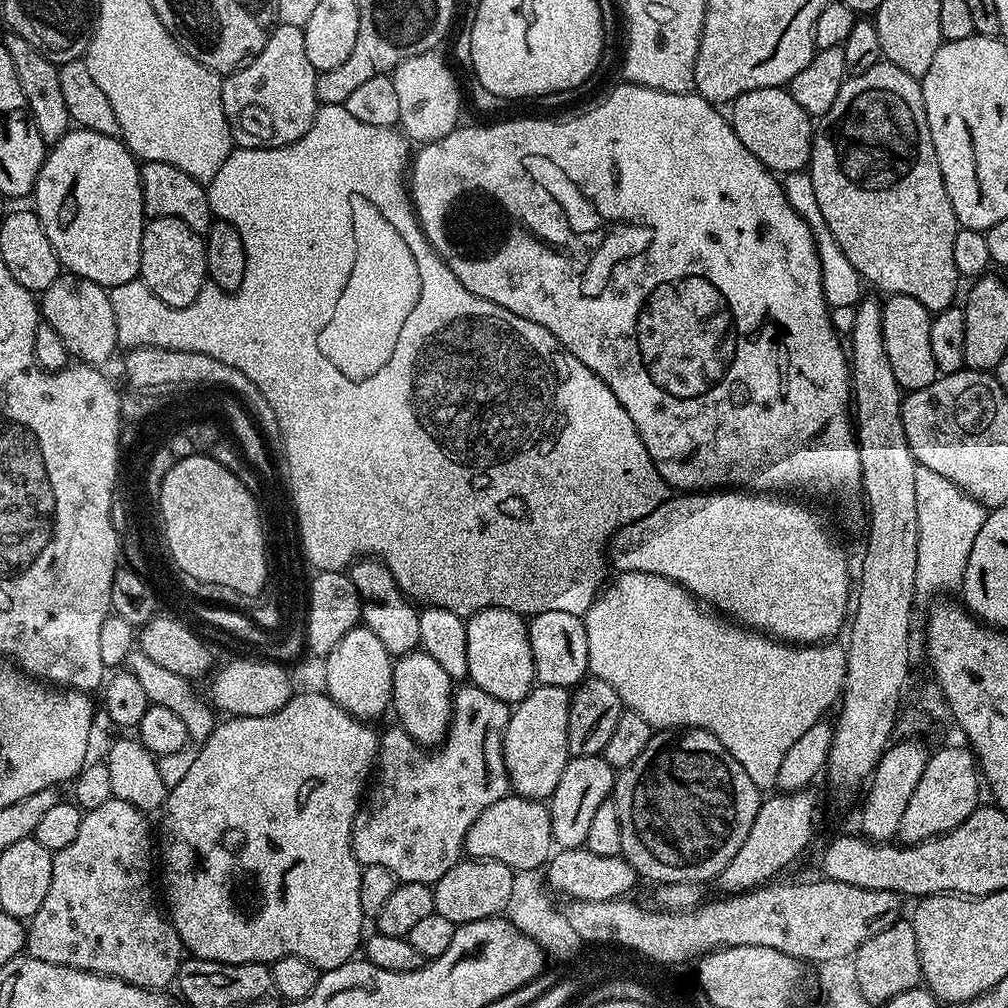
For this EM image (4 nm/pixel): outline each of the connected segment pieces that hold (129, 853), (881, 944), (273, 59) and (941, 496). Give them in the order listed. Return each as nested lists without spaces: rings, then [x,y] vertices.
[[[115,798],[102,802],[102,806],[98,806],[98,810],[90,810],[89,812],[84,812],[84,817],[82,818],[82,826],[78,826],[78,835],[74,837],[74,842],[70,842],[70,846],[66,846],[62,850],[58,850],[52,857],[52,873],[50,874],[50,890],[46,890],[46,902],[42,902],[42,906],[38,906],[38,910],[35,914],[27,921],[26,924],[26,952],[27,955],[38,958],[42,962],[54,962],[58,966],[70,966],[71,968],[77,968],[83,972],[97,972],[100,976],[113,976],[119,980],[125,980],[130,982],[134,986],[139,988],[151,988],[153,990],[164,990],[167,989],[169,985],[175,981],[180,965],[184,963],[186,959],[186,949],[182,938],[178,936],[178,930],[174,930],[171,920],[168,919],[167,915],[162,911],[161,905],[158,903],[156,905],[156,900],[152,897],[152,856],[154,860],[154,828],[148,825],[149,817],[142,810],[135,808],[126,802],[125,800],[117,800]]]
[[[908,918],[895,920],[893,924],[886,926],[886,930],[878,930],[874,938],[866,938],[866,942],[862,942],[862,946],[851,959],[862,998],[873,1006],[887,1005],[889,1000],[917,987],[922,980],[918,938],[914,938],[914,926]]]
[[[277,23],[269,32],[266,46],[262,46],[260,53],[253,56],[243,68],[237,68],[223,77],[222,106],[226,110],[233,141],[242,148],[281,148],[302,138],[316,117],[317,75],[316,68],[310,66],[310,58],[306,58],[304,29]]]
[[[917,467],[914,474],[914,502],[918,502],[918,566],[914,574],[917,597],[952,592],[964,582],[966,562],[974,550],[974,538],[982,530],[989,509],[963,492],[950,478],[934,474],[934,470]]]

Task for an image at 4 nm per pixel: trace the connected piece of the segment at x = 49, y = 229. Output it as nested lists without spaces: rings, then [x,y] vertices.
[[[79,126],[73,127],[58,143],[51,145],[47,149],[44,165],[36,179],[35,196],[36,205],[34,205],[34,211],[46,230],[46,238],[50,238],[50,246],[54,246],[56,257],[71,275],[90,278],[90,282],[101,284],[103,288],[109,290],[114,286],[122,286],[126,282],[130,282],[139,277],[140,255],[142,254],[142,230],[146,223],[144,199],[142,198],[142,182],[140,181],[140,164],[136,157],[132,155],[132,151],[128,149],[128,145],[124,143],[123,139],[115,136],[107,136],[94,130],[86,130]]]

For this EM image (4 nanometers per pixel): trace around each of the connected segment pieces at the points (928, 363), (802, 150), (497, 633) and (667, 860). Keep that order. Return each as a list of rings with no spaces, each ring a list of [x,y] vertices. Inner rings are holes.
[[[889,295],[882,307],[882,338],[886,346],[886,358],[890,358],[890,366],[894,369],[894,378],[898,378],[901,389],[908,392],[917,392],[930,386],[938,373],[934,353],[930,350],[932,316],[928,309],[914,298],[894,295]]]
[[[787,87],[750,90],[730,105],[730,123],[738,142],[773,174],[803,172],[812,159],[814,120],[788,93]]]
[[[509,608],[478,610],[466,620],[467,679],[478,690],[494,694],[509,706],[521,704],[536,684],[534,654],[530,654],[528,620]]]
[[[674,728],[660,730],[652,735],[650,742],[646,742],[646,750],[642,750],[642,754],[634,758],[632,765],[623,769],[615,777],[614,799],[622,826],[622,855],[630,862],[630,866],[634,866],[637,877],[644,879],[645,876],[648,880],[656,880],[657,885],[677,884],[678,882],[695,884],[705,882],[704,880],[715,881],[722,869],[730,862],[730,858],[738,854],[738,846],[746,842],[746,834],[750,834],[750,826],[754,826],[754,818],[758,818],[758,810],[762,803],[762,790],[754,786],[754,782],[750,782],[750,774],[742,770],[742,766],[730,754],[730,750],[726,750],[726,746],[722,746],[722,742],[714,738],[714,734],[710,734],[705,728]]]

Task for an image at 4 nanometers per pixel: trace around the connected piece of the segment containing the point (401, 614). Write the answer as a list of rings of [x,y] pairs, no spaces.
[[[360,558],[351,565],[350,575],[360,595],[360,614],[363,627],[374,630],[382,641],[382,646],[391,656],[405,656],[407,652],[415,652],[420,648],[418,622],[420,612],[417,605],[404,595],[404,591],[394,582],[394,574],[379,558]]]

